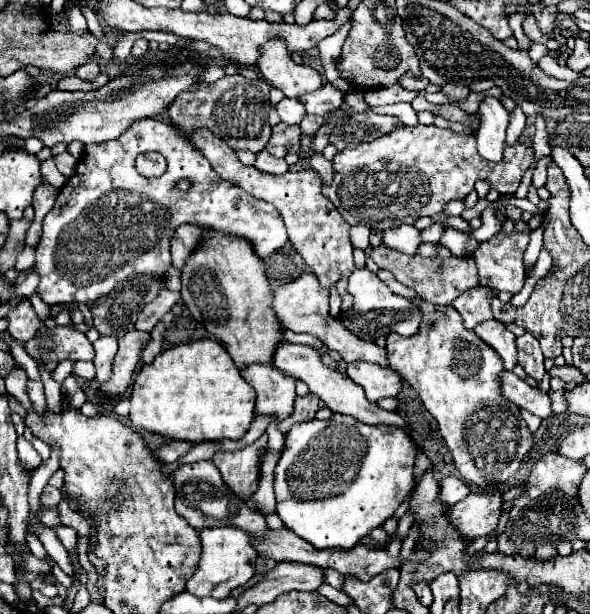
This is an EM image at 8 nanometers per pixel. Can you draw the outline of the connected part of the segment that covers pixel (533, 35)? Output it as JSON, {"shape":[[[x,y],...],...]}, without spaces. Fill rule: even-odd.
{"shape":[[[524,17],[524,21],[522,21],[522,27],[524,27],[524,33],[534,41],[534,43],[542,43],[542,45],[546,45],[548,49],[552,49],[552,51],[556,51],[560,45],[556,43],[556,39],[552,39],[552,37],[548,37],[548,35],[544,35],[540,29],[538,29],[538,25],[536,25],[536,19],[534,17]]]}

